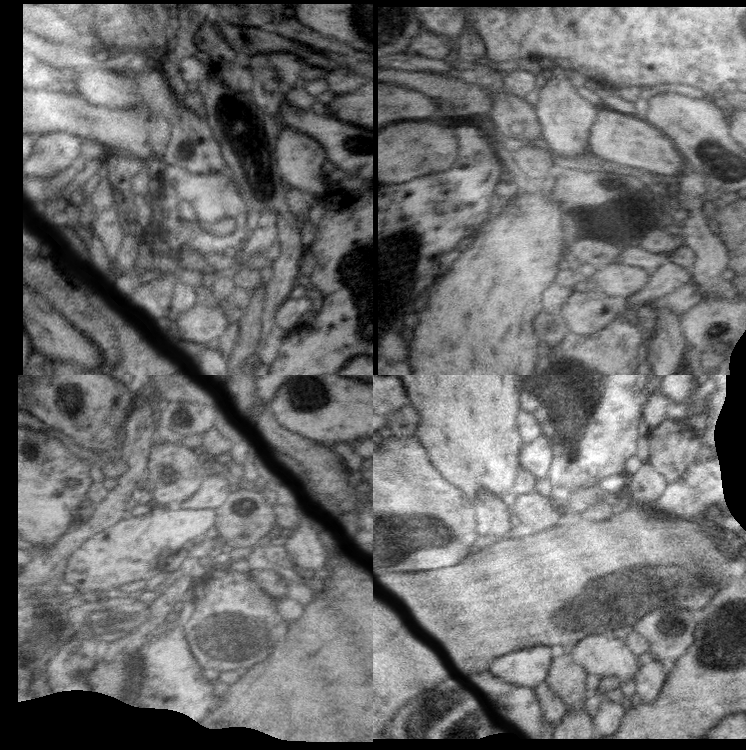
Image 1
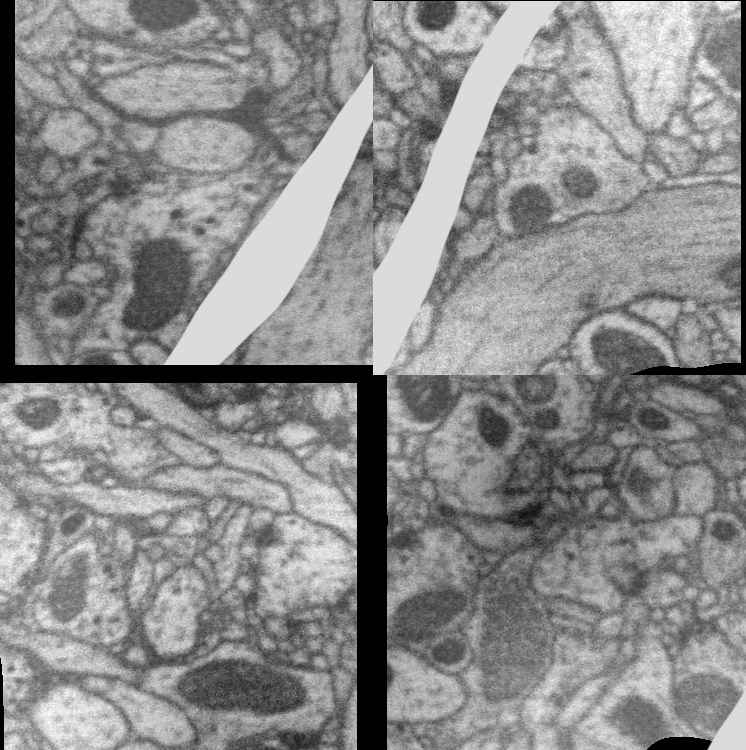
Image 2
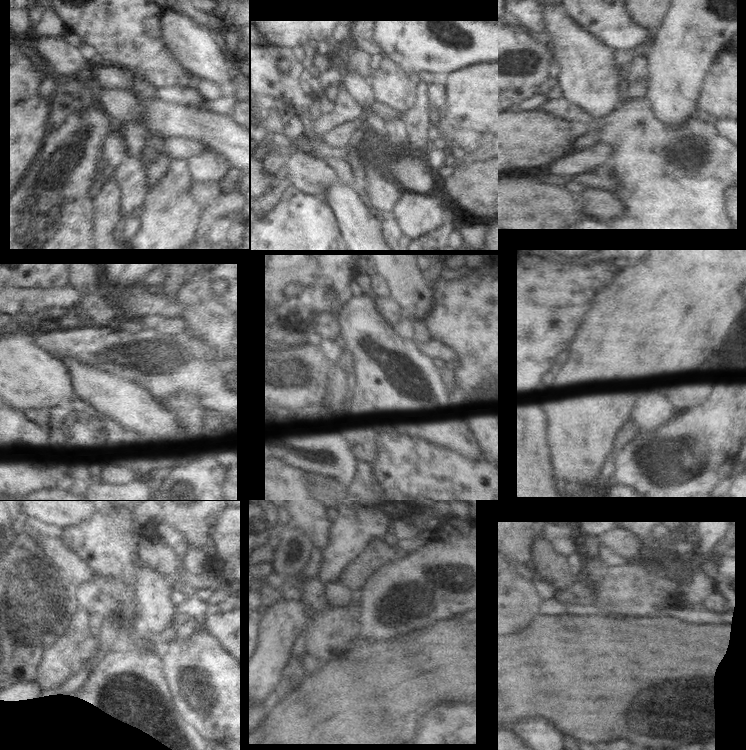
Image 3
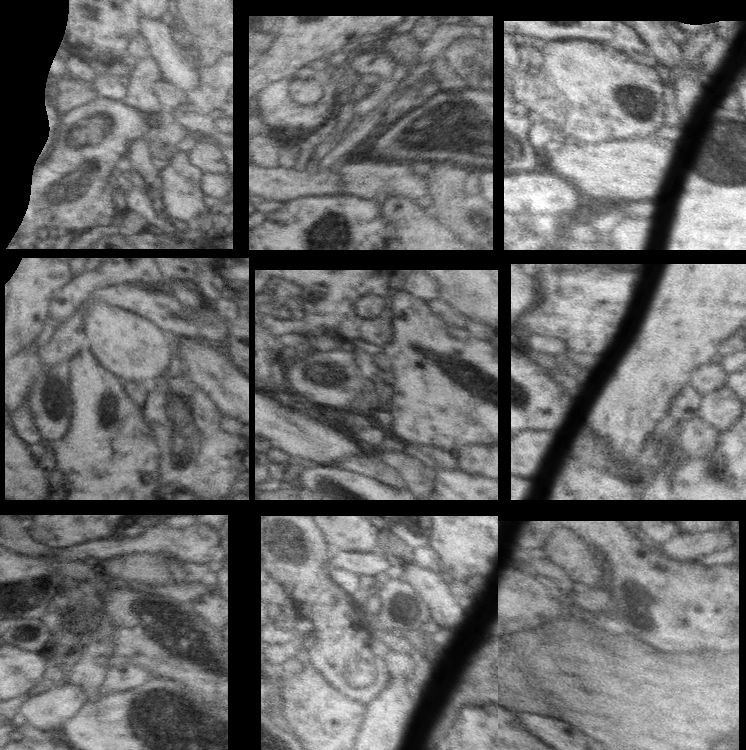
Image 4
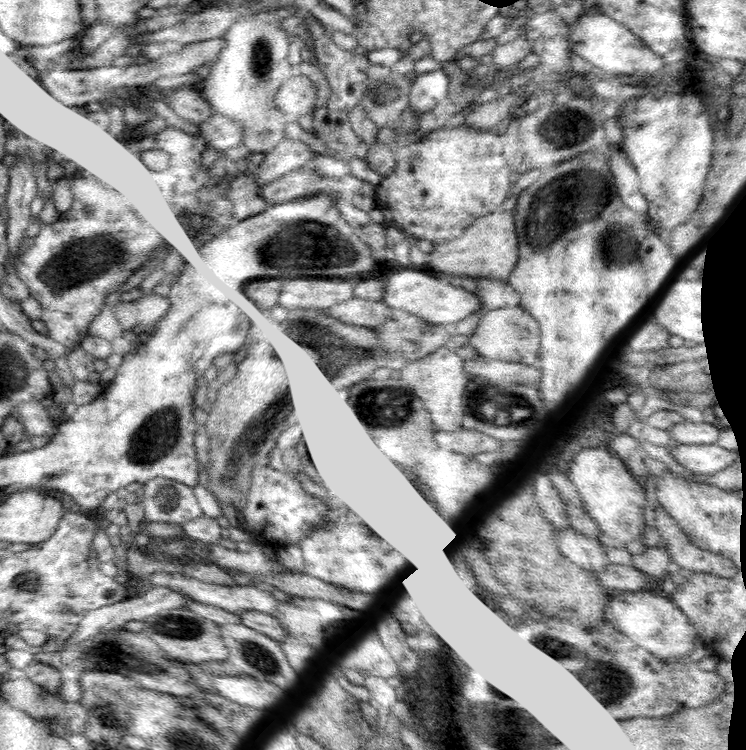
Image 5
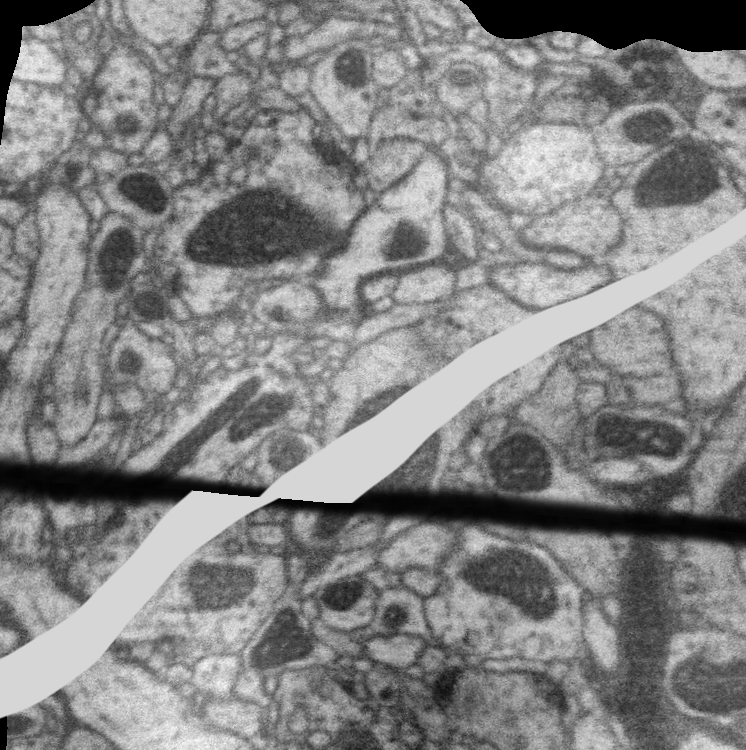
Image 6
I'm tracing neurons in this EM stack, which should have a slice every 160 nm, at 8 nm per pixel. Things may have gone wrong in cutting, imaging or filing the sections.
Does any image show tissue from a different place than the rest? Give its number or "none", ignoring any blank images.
none

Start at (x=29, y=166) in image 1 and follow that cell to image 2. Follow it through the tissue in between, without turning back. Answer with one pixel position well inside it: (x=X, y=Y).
(x=194, y=522)

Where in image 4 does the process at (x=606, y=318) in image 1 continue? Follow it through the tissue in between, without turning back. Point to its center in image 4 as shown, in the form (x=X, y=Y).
(x=722, y=409)

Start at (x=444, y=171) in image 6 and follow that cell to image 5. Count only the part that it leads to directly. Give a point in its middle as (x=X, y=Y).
(x=149, y=422)

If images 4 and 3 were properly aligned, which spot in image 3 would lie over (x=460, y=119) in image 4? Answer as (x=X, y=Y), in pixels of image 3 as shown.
(x=391, y=151)

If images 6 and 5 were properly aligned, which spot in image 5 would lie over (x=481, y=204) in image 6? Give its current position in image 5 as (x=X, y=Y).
(x=396, y=224)

